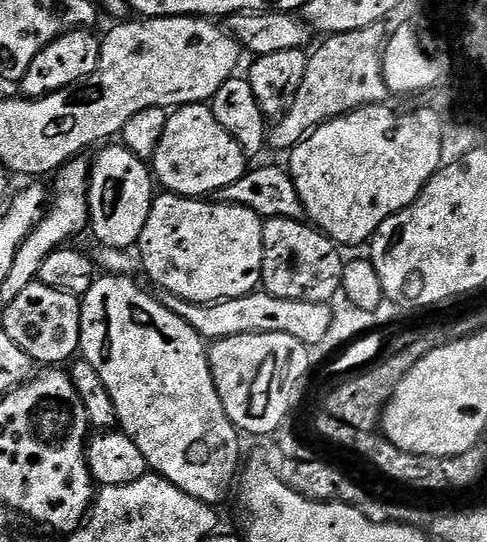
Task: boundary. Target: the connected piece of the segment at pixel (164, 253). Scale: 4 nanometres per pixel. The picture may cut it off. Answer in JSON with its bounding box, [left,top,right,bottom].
[141,192,268,304]

